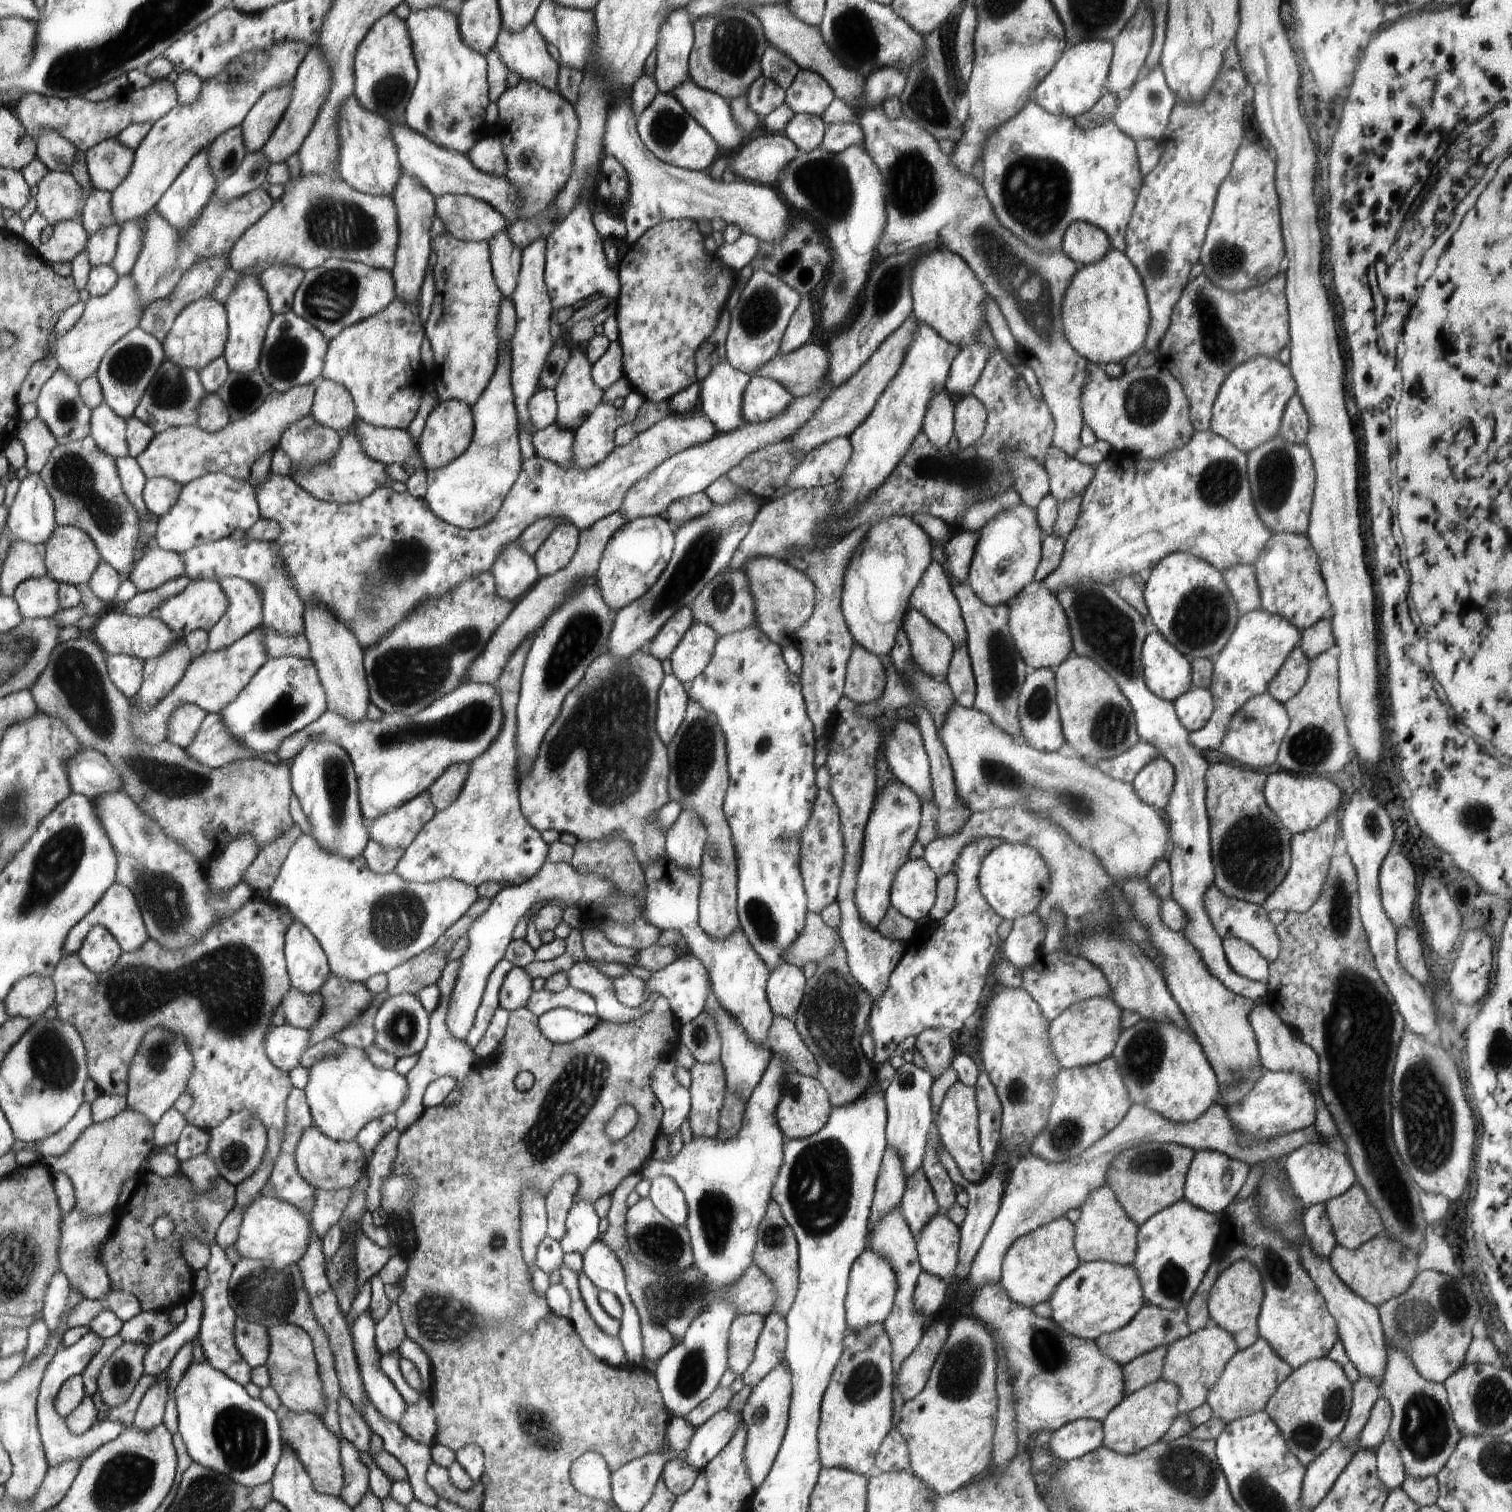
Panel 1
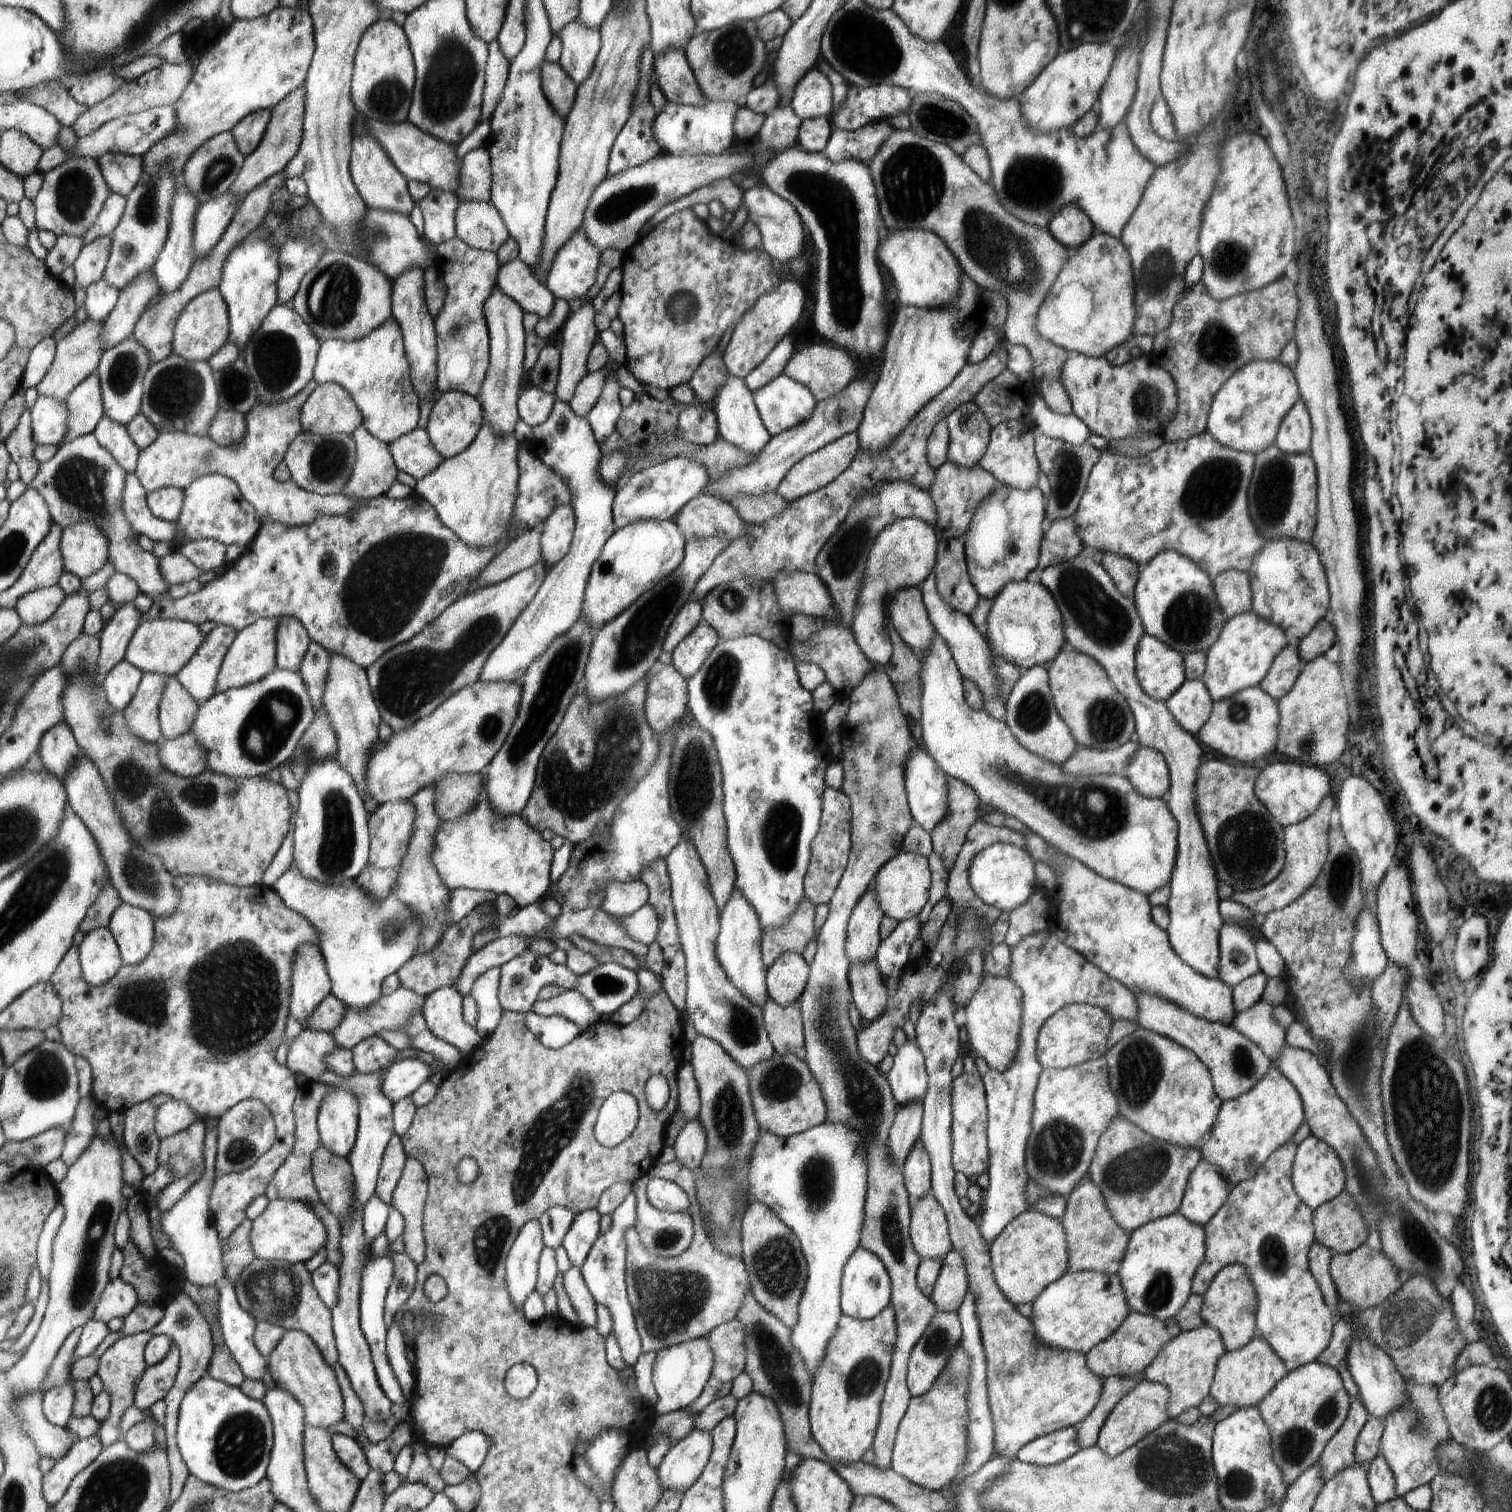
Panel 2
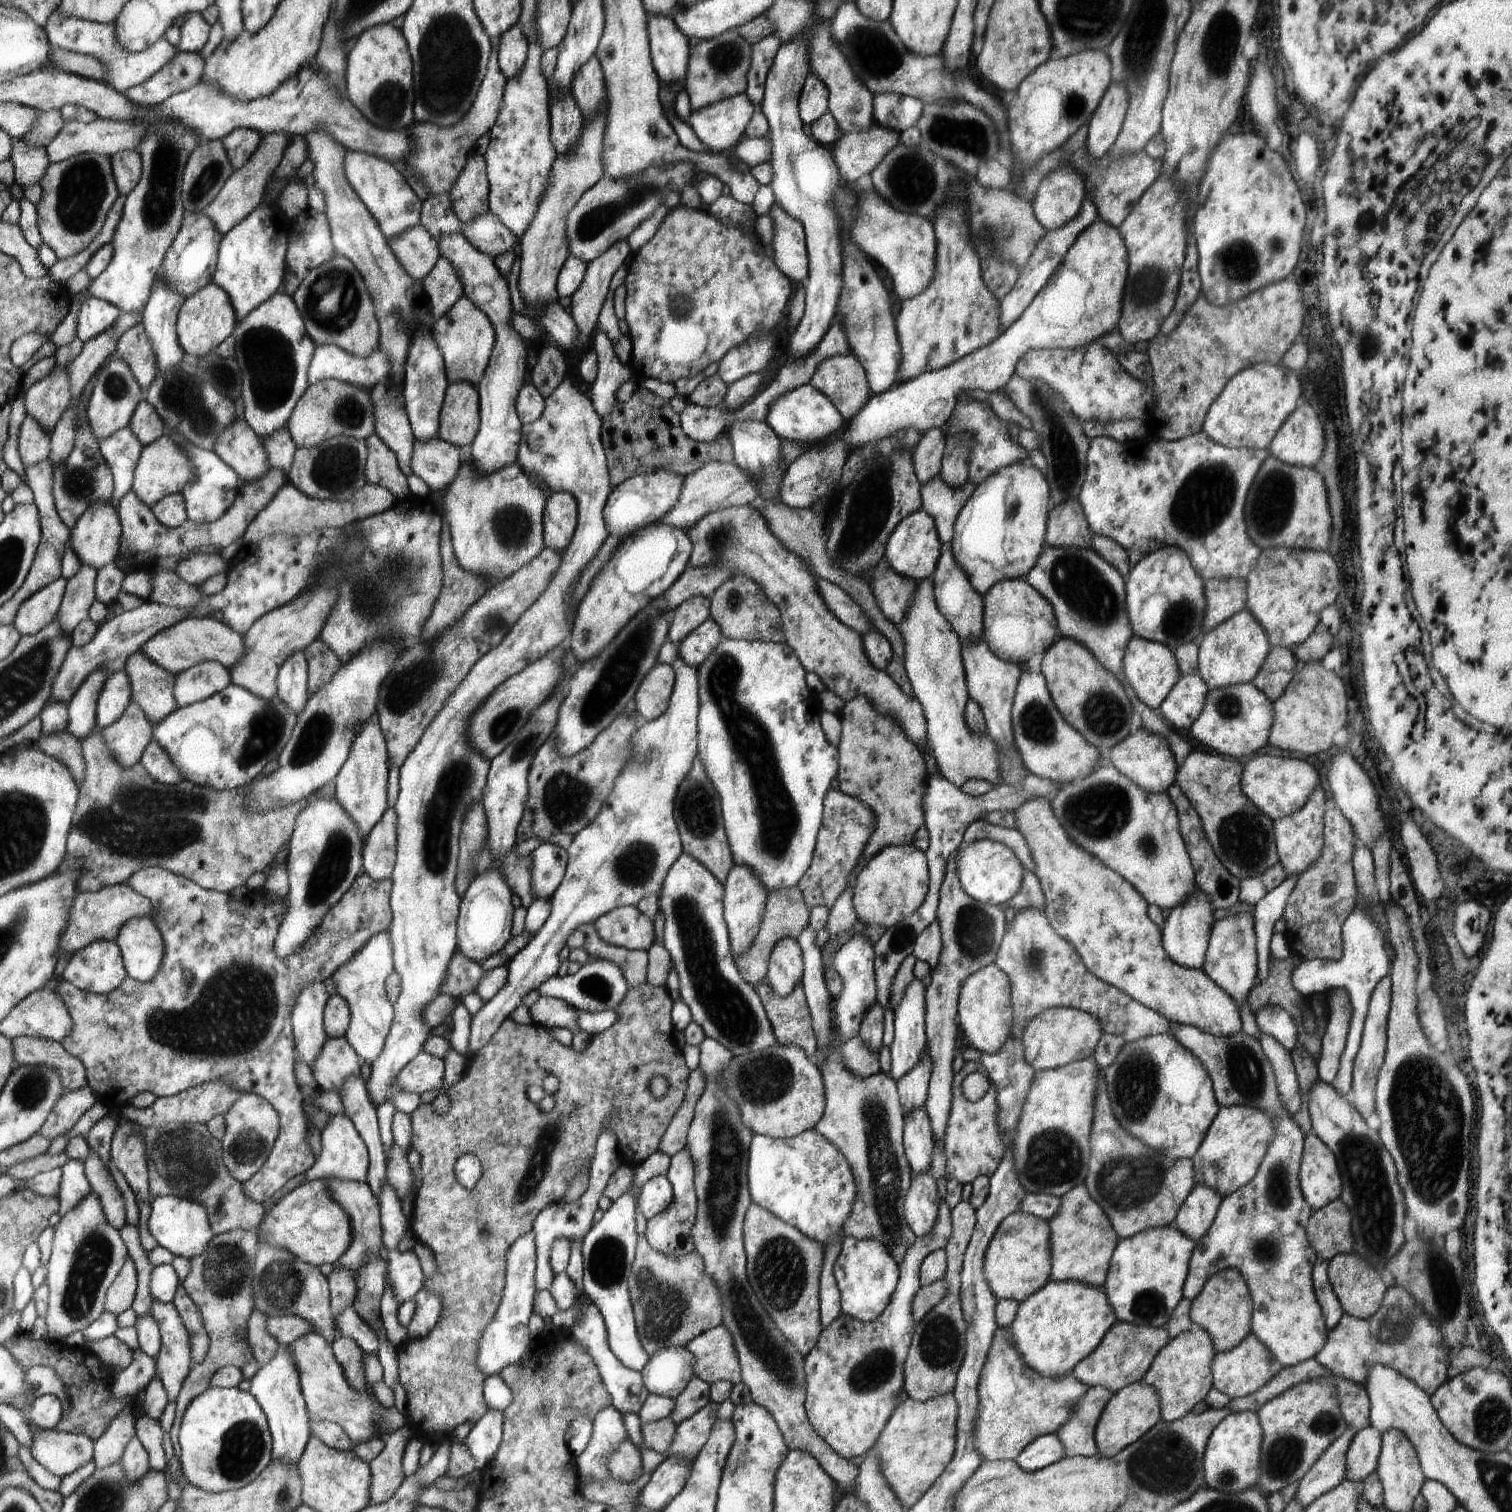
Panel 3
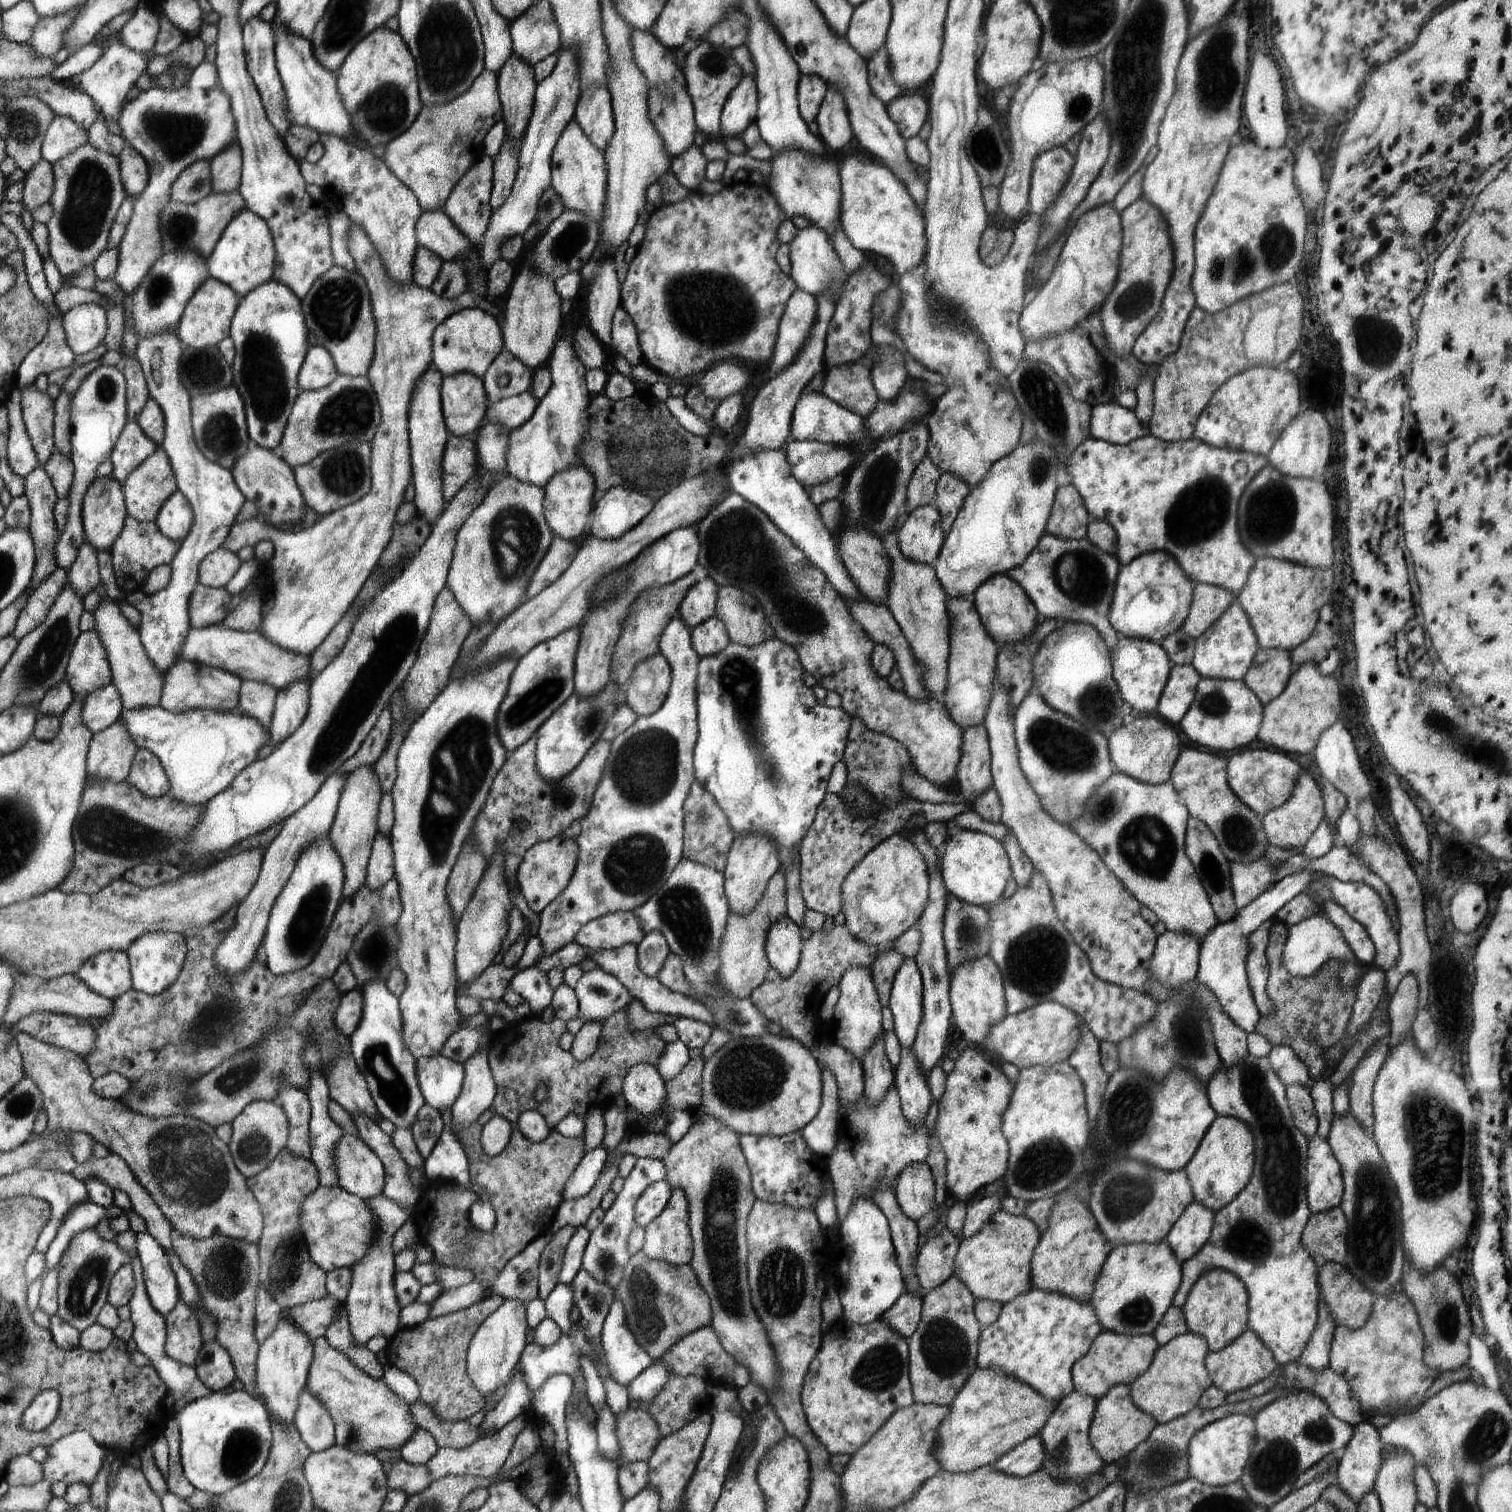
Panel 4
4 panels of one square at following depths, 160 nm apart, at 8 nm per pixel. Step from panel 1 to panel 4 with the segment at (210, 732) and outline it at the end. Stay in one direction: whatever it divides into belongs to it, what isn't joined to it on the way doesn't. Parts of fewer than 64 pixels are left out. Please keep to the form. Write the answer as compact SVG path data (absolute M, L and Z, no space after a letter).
M138 749L126 781L149 797L162 796L171 790L169 777L158 756L146 749Z

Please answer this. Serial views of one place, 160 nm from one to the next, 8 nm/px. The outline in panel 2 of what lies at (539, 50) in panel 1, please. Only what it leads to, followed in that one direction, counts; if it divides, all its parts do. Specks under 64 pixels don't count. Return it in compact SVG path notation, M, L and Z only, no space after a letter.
M558 63L542 64L542 83L545 96L554 110L564 118L570 116L577 99L577 85Z

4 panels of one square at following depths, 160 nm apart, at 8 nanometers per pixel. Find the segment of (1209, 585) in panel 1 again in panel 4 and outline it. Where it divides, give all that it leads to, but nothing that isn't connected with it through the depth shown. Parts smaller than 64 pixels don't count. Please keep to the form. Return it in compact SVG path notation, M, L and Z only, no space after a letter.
M1154 551L1141 554L1119 568L1109 622L1118 635L1148 639L1161 645L1171 629L1180 630L1187 619L1194 587L1194 583L1170 553Z

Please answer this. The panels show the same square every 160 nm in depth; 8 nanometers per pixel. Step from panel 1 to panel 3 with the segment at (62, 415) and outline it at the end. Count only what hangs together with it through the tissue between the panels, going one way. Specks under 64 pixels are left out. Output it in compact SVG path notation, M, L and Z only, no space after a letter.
M26 415L22 422L18 450L24 467L49 458L51 434L33 416Z

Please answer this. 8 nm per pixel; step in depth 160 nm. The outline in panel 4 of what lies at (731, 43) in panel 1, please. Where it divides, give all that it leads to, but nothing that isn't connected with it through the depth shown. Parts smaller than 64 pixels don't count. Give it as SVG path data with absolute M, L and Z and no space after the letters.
M706 38L702 39L685 54L683 73L687 82L687 91L692 99L695 123L699 131L709 140L721 140L721 112L728 97L739 86L744 72L734 60L732 49L715 47Z

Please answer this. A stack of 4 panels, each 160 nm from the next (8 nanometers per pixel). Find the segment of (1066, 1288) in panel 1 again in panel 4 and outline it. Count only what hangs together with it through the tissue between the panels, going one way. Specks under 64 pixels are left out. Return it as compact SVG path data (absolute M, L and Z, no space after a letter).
M1032 1288L1030 1292L1004 1303L998 1320L981 1329L976 1366L980 1369L995 1368L1015 1376L1058 1404L1075 1390L1073 1364L1090 1350L1094 1339L1103 1330L1090 1302Z

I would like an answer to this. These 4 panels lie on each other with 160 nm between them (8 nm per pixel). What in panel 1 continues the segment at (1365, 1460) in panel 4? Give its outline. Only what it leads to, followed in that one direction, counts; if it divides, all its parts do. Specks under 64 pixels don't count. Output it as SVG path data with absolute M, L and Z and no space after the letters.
M1382 1394L1372 1407L1369 1419L1359 1434L1358 1449L1376 1450L1388 1434L1392 1415L1390 1403Z

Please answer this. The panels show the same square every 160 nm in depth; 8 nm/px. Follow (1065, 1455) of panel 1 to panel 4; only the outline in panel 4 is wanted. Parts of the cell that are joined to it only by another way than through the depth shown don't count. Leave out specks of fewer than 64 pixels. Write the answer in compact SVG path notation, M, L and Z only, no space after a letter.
M1032 1435L1021 1442L992 1466L1012 1476L1025 1477L1036 1472L1045 1458L1045 1446L1040 1435Z

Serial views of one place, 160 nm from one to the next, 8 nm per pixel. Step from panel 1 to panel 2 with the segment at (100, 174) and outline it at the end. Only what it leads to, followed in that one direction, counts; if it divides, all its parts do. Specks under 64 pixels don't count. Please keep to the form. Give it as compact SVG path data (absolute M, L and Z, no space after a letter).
M110 152L97 160L112 193L128 197L141 182L145 167L142 156Z

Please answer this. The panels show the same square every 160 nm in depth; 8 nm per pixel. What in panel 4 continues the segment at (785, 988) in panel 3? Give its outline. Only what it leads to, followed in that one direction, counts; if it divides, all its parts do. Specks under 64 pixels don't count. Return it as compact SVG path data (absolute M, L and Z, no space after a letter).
M785 915L770 928L766 949L769 966L783 977L791 977L801 964L801 952L804 950L801 927Z

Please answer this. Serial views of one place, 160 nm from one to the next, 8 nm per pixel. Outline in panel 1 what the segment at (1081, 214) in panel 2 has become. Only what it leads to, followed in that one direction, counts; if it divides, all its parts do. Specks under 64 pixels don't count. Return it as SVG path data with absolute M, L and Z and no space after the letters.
M1074 222L1068 227L1062 246L1062 251L1078 268L1100 262L1112 249L1111 240L1103 230L1080 222Z

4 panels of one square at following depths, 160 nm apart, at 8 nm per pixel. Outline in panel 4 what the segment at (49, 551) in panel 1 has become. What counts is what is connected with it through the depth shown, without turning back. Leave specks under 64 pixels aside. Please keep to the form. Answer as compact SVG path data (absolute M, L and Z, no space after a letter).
M97 477L93 480L82 499L83 531L88 544L96 551L111 551L113 544L124 530L128 518L124 489L114 477Z

